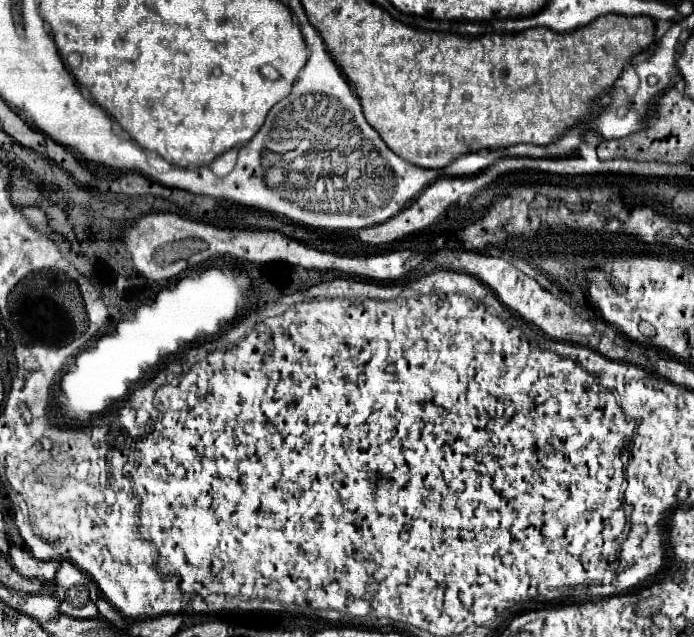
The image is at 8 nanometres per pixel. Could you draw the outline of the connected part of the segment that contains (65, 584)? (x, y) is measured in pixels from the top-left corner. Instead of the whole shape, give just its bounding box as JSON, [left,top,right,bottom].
[54,561,98,619]

